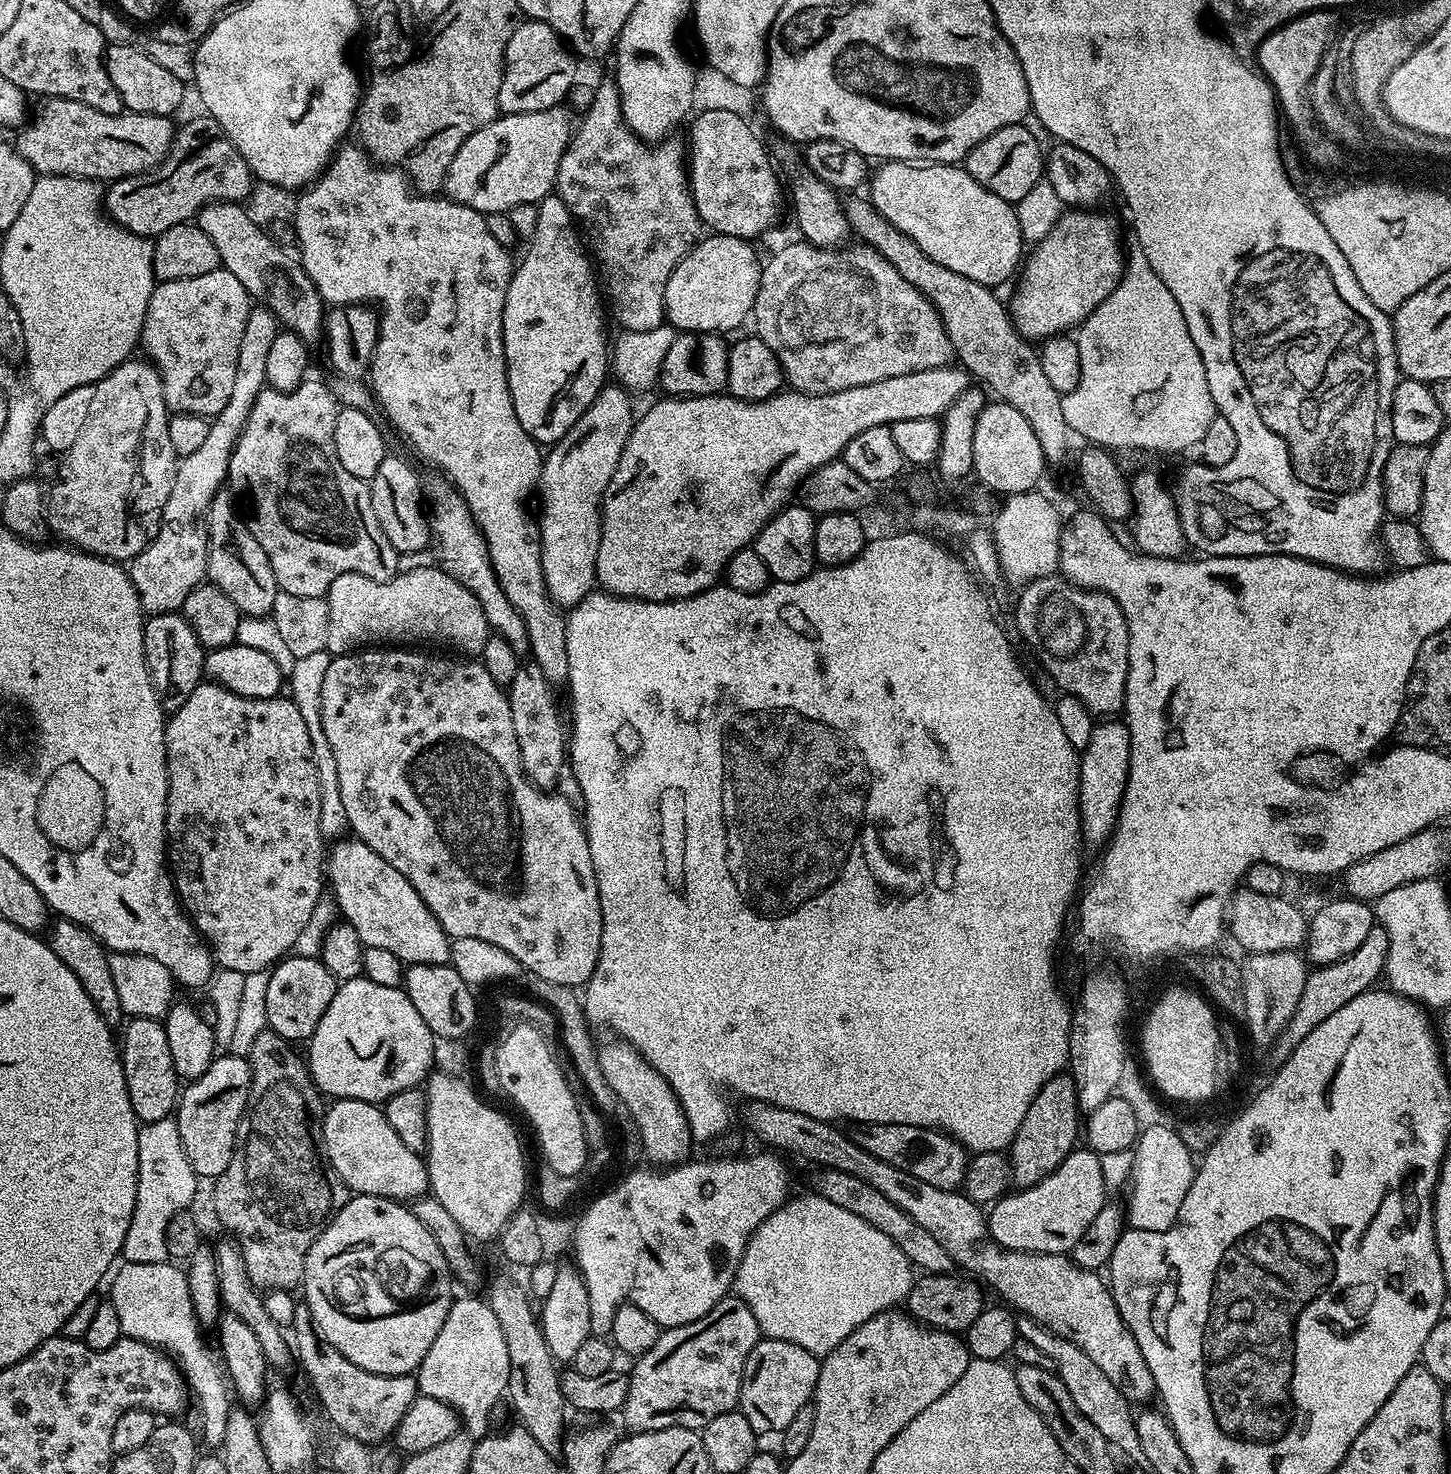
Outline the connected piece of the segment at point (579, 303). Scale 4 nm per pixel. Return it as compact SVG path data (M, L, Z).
M555 194L545 196L536 205L536 209L538 230L530 237L529 244L532 245L529 246L524 261L515 265L512 281L508 284L502 330L514 414L518 414L522 430L526 430L526 434L530 434L537 444L551 446L567 434L570 426L578 422L578 418L582 418L600 389L605 387L610 376L610 336L608 340L604 333L606 308L594 275L594 264L582 243L571 210Z

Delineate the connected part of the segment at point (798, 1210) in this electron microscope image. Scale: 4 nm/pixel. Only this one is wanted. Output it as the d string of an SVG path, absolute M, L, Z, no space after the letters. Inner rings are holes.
M815 1194L789 1199L752 1232L733 1291L747 1302L765 1339L794 1342L821 1358L863 1322L903 1303L914 1283L913 1265L896 1243L858 1215Z

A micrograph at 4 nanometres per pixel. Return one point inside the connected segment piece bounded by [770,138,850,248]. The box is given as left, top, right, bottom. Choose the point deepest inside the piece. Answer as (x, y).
(820, 215)

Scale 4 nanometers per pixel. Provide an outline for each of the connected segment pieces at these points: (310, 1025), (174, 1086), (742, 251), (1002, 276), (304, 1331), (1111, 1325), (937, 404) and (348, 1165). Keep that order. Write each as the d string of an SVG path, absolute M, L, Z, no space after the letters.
M289 954L268 972L266 986L266 1018L268 1028L289 1042L311 1040L326 1006L334 998L338 982L315 956Z
M133 1016L123 1025L124 1040L119 1045L120 1061L124 1067L126 1090L130 1094L130 1106L141 1125L169 1119L176 1111L182 1091L182 1081L174 1070L174 1058L170 1054L170 1042L159 1019Z
M719 234L705 235L696 243L682 258L682 262L678 262L674 274L670 274L670 282L666 282L664 315L667 323L672 323L680 332L728 334L731 328L738 327L744 319L747 321L756 301L762 271L762 260L756 257L752 247L747 240Z
M889 160L881 163L880 168L871 173L870 199L872 205L886 218L886 222L893 224L902 231L938 266L946 266L946 270L955 270L974 282L987 286L997 286L1003 280L1008 280L1021 267L1022 257L1026 252L1026 241L1018 230L1016 209L1008 204L998 194L986 190L969 172L955 164L930 164L927 162L909 162L907 160Z
M303 1302L297 1303L294 1310L290 1336L294 1341L295 1359L300 1359L300 1364L304 1367L325 1414L332 1419L333 1426L337 1428L337 1433L361 1440L369 1446L376 1446L379 1440L384 1440L387 1436L389 1439L395 1433L398 1422L402 1420L402 1414L410 1410L410 1402L417 1398L415 1375L387 1376L362 1370L362 1366L354 1366L354 1362L338 1354L338 1350L334 1350L330 1342L320 1337L320 1331L312 1322L308 1305Z
M757 1100L747 1106L749 1108L744 1112L744 1120L748 1123L749 1130L764 1143L761 1145L781 1153L794 1152L798 1156L805 1156L812 1164L820 1164L816 1166L821 1169L837 1168L846 1174L854 1174L854 1178L870 1182L874 1190L880 1191L885 1198L890 1198L890 1202L894 1202L894 1206L910 1214L910 1218L914 1218L918 1226L930 1230L930 1234L934 1234L934 1239L941 1244L942 1250L950 1254L957 1269L965 1268L960 1270L994 1288L1006 1300L1004 1302L1015 1311L1034 1319L1054 1334L1081 1348L1095 1365L1102 1368L1103 1373L1114 1382L1114 1386L1129 1402L1153 1399L1156 1396L1156 1383L1150 1374L1150 1366L1146 1366L1146 1358L1142 1358L1138 1344L1134 1342L1133 1336L1122 1322L1118 1308L1114 1305L1112 1292L1099 1273L1078 1267L1071 1257L1064 1254L1042 1255L1037 1252L1010 1251L993 1244L988 1235L985 1209L964 1195L963 1191L938 1190L938 1186L930 1186L930 1182L922 1182L922 1178L914 1178L914 1174L906 1174L906 1170L898 1170L898 1166L890 1166L890 1162L882 1162L874 1158L874 1154L866 1154L866 1150L858 1147L851 1135L844 1133L843 1136L836 1129L839 1127L835 1123L810 1118L810 1114L798 1114L796 1110L786 1110L782 1106L767 1104L765 1100Z
M945 366L934 370L918 370L914 374L898 374L898 378L882 378L882 382L870 382L866 386L854 386L850 390L838 390L830 394L812 396L809 392L781 390L768 400L739 400L727 394L714 396L677 396L663 398L652 404L644 412L644 417L637 419L632 426L632 433L622 450L622 458L618 458L618 466L614 466L614 474L604 491L604 503L600 525L602 526L602 542L598 546L598 562L596 563L596 582L602 589L613 592L616 596L625 596L628 600L639 602L662 602L663 600L685 600L697 596L708 588L717 587L723 577L724 568L738 550L749 547L756 536L777 512L793 503L801 484L812 472L818 471L823 464L843 457L844 448L862 430L870 430L874 426L891 425L894 422L907 422L914 418L943 417L944 412L970 387L969 373L959 366Z
M333 1099L327 1105L324 1114L324 1154L327 1160L334 1166L334 1170L342 1178L342 1182L353 1193L361 1196L381 1196L387 1200L399 1200L401 1202L411 1202L418 1196L425 1195L429 1191L428 1182L428 1165L425 1157L421 1153L410 1150L410 1146L406 1146L406 1142L402 1142L402 1138L398 1138L398 1134L394 1134L394 1129L390 1127L390 1122L386 1122L383 1111L377 1105L370 1102L362 1102L361 1100L338 1100Z

